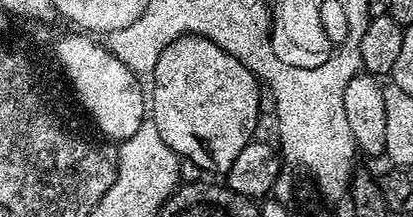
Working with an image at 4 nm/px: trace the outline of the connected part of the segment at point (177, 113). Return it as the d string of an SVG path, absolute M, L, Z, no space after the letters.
M182 34L164 52L160 52L160 60L156 60L156 68L152 75L154 81L154 98L152 94L152 119L164 144L171 147L179 159L187 158L198 164L203 172L210 170L221 175L232 168L232 160L240 156L240 152L254 137L254 129L259 118L260 83L254 73L236 56L224 52L212 40L199 34Z

